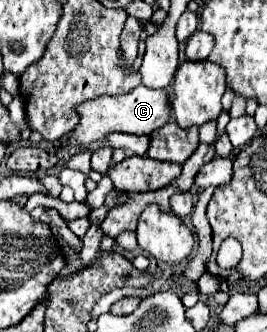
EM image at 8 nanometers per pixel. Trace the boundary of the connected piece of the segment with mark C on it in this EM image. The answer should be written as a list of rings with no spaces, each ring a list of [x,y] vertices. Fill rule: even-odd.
[[[143,84],[133,88],[127,94],[119,96],[101,96],[89,102],[83,102],[77,106],[79,122],[69,134],[69,146],[83,148],[91,142],[105,140],[111,132],[125,132],[125,134],[151,134],[159,130],[163,124],[167,124],[171,116],[171,108],[167,106],[167,92],[165,90],[153,90]]]

